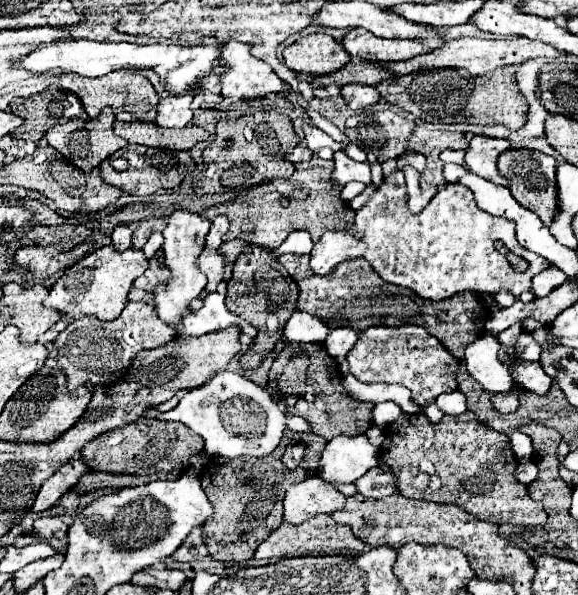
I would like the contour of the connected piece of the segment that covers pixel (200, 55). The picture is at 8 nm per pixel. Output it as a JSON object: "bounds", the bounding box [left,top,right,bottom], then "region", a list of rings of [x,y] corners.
{"bounds":[55,40,221,96],"region":[[[71,40],[63,44],[59,42],[55,46],[63,50],[63,54],[59,54],[59,62],[63,62],[63,70],[59,72],[75,72],[79,76],[97,78],[113,70],[149,68],[157,72],[157,76],[165,84],[165,90],[171,92],[171,96],[195,92],[197,80],[211,74],[217,60],[221,58],[219,46],[167,46],[167,44],[139,46],[139,44],[125,44],[125,42],[91,42],[91,40]]]}

